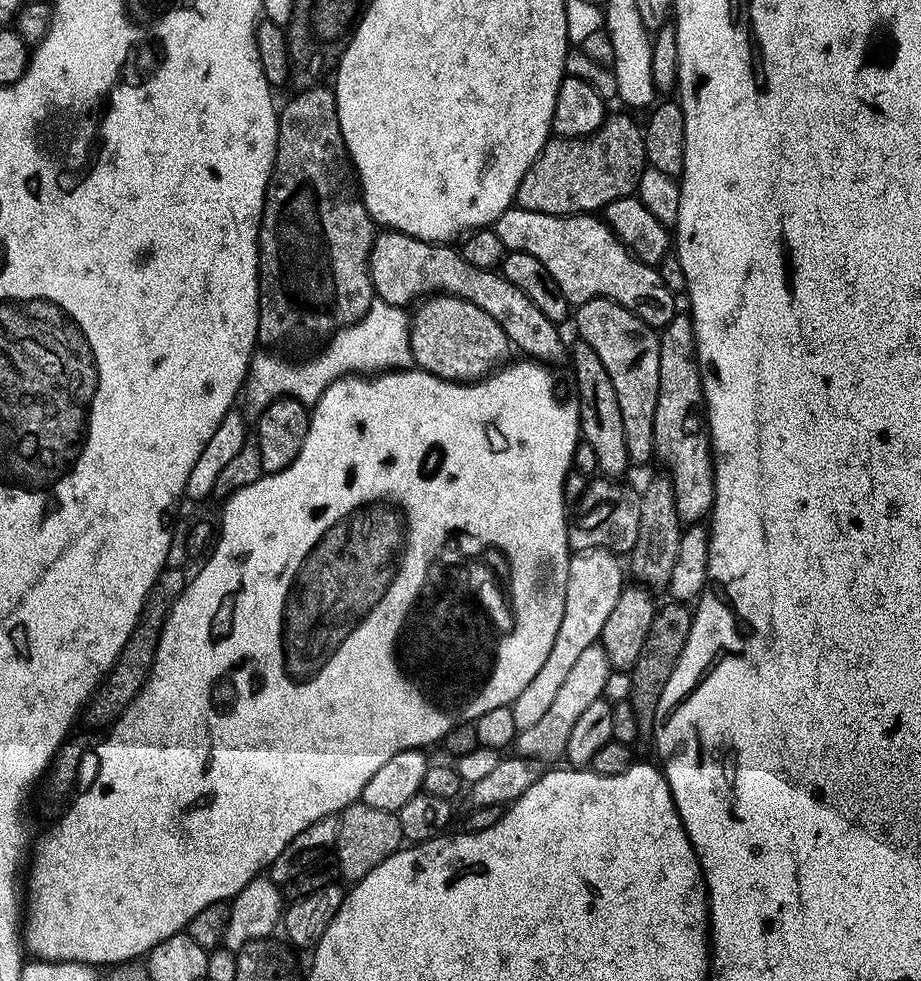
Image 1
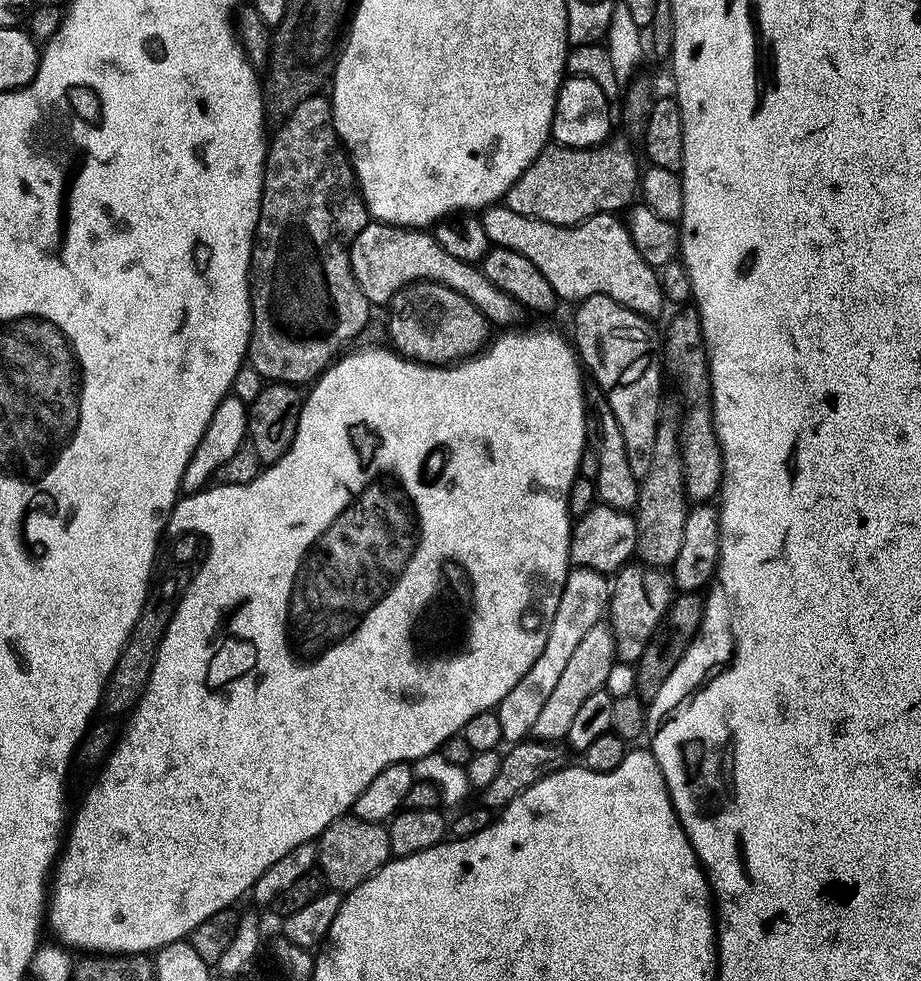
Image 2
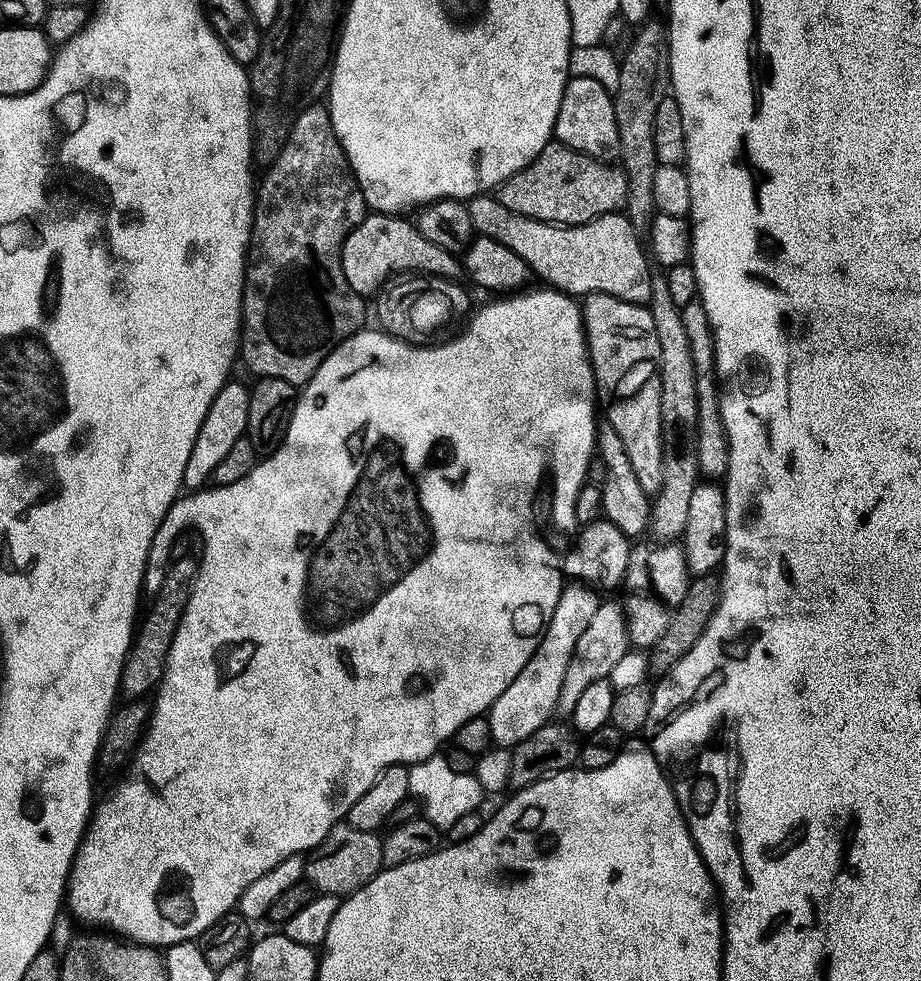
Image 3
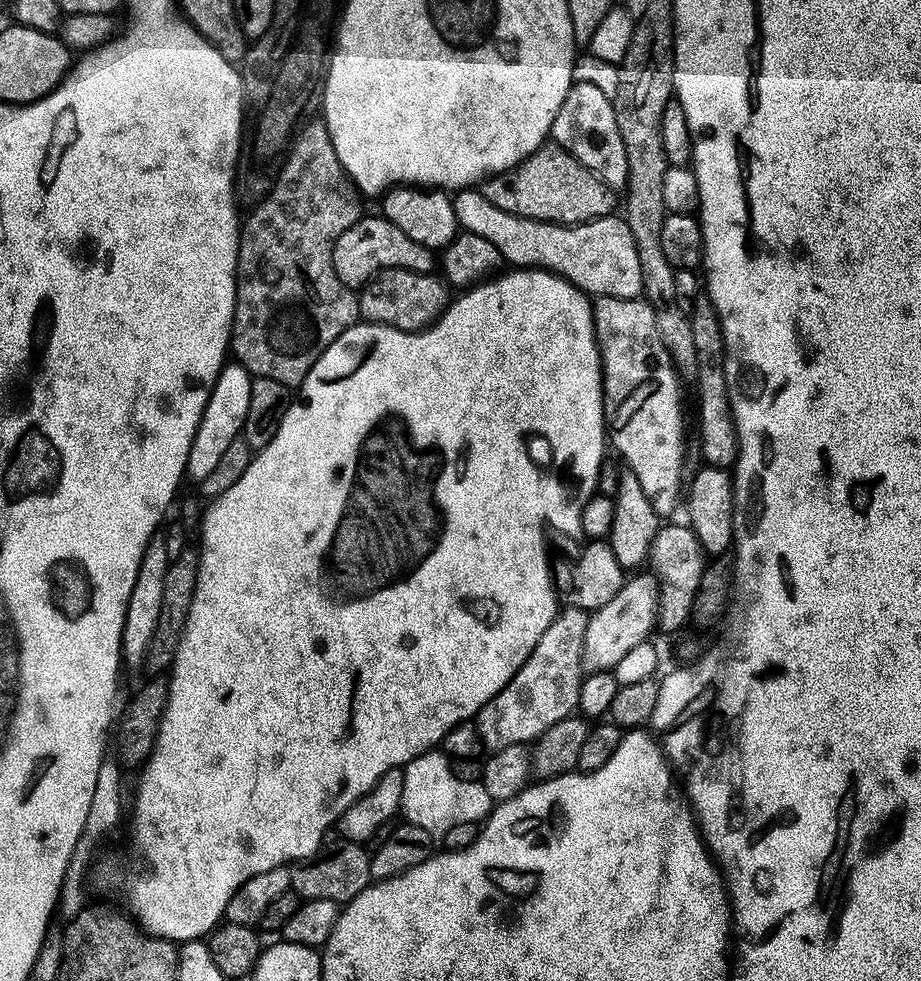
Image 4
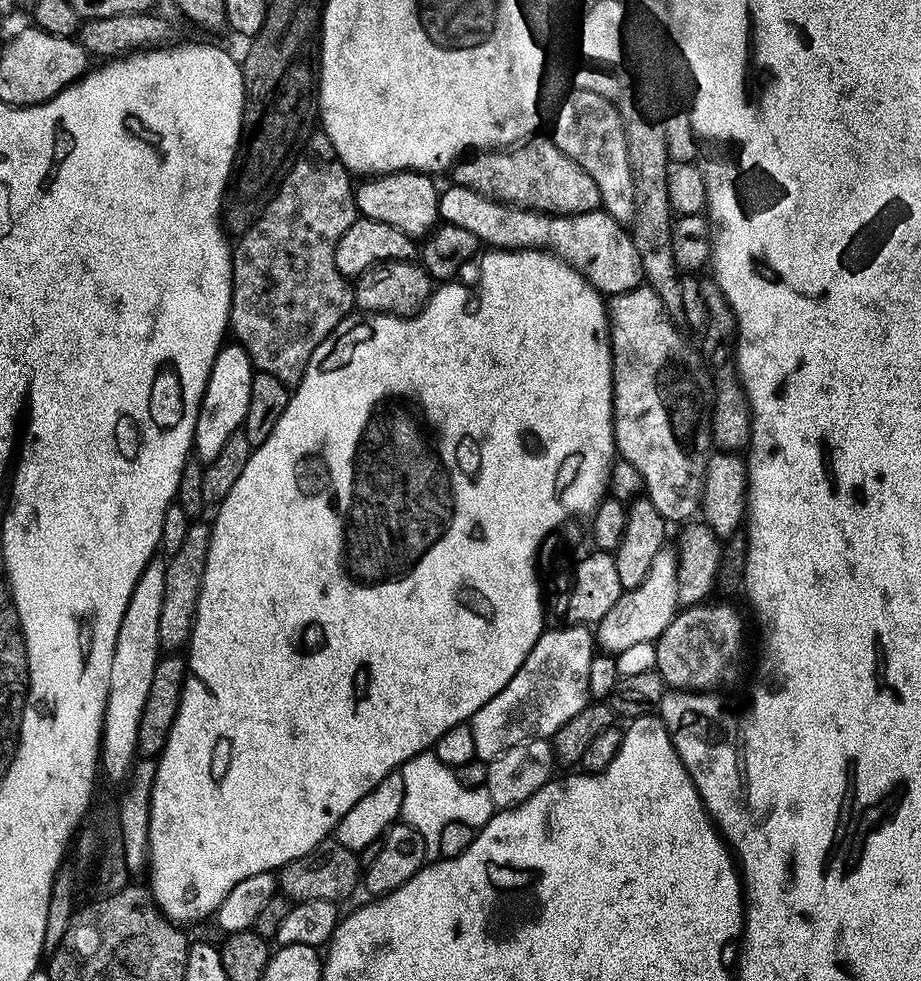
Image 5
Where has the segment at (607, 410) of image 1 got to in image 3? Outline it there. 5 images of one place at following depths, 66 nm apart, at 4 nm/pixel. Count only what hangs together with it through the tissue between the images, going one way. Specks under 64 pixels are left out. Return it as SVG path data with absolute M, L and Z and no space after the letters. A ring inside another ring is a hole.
M606 422L597 423L595 455L604 463L604 480L600 484L602 494L602 506L600 511L603 519L610 521L622 535L635 538L643 532L647 533L652 519L652 505L650 503L650 492L644 489L640 481L637 465L630 462L630 454L626 454L626 446L622 446L622 438L614 431L614 426Z

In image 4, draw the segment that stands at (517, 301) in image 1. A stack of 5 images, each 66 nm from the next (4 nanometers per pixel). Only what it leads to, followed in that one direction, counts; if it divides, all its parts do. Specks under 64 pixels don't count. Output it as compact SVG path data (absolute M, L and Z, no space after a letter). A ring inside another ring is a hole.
M382 214L376 216L361 215L350 230L345 230L334 242L334 270L342 282L353 290L359 290L371 281L377 272L387 268L405 268L415 272L432 272L437 267L438 260L433 249L414 242L414 238L402 234L394 222L390 222Z

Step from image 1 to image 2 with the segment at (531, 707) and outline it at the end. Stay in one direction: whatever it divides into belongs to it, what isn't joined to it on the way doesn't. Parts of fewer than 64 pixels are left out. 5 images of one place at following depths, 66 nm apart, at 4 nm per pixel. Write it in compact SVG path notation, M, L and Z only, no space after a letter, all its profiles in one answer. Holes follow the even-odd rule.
M573 567L569 571L562 598L558 602L558 610L554 614L552 625L548 627L548 637L542 654L538 654L534 666L530 666L530 670L522 674L514 690L510 690L510 694L506 694L506 698L502 698L502 702L495 709L498 722L502 722L505 741L519 742L531 733L534 722L538 720L538 713L550 699L554 685L564 673L570 657L578 647L578 642L582 642L582 638L592 627L605 619L609 595L610 580L605 573L578 567Z

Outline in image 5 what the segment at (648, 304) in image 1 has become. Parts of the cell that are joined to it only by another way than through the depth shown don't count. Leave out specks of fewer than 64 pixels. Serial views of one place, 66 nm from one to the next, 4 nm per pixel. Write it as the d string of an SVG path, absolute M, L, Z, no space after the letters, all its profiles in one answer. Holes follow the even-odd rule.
M448 186L440 194L440 219L445 224L470 230L479 243L489 249L538 248L550 252L559 260L565 260L601 294L617 296L641 287L644 280L642 258L638 258L633 233L603 210L552 216L549 212L515 208L491 200L469 188Z

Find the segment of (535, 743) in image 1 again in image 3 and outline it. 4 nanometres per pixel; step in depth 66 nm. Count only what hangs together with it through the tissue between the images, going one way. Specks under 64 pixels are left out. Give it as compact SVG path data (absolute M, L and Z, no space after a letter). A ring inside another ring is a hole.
M605 599L598 610L594 610L594 618L590 618L586 631L578 637L578 646L574 646L570 666L566 666L566 678L562 680L562 690L558 694L555 715L560 718L571 717L574 706L585 689L592 682L609 679L614 666L629 651L626 613L617 601L615 604L614 601Z

